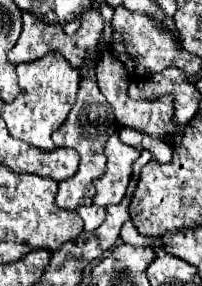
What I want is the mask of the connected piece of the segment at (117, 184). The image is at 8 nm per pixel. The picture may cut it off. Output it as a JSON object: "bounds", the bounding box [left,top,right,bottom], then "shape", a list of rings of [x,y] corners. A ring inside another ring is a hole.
{"bounds":[94,136,140,206],"shape":[[[118,136],[108,138],[108,142],[104,146],[104,154],[108,158],[106,174],[100,180],[94,180],[94,186],[96,186],[94,204],[98,204],[98,206],[118,204],[124,198],[126,186],[132,176],[132,164],[140,156],[138,150],[120,142]]]}

